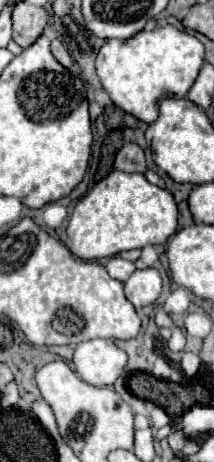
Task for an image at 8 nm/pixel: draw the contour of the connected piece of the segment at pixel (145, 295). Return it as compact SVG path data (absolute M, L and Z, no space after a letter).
M156 268L136 270L124 282L124 294L136 308L152 304L160 296L160 292L162 292L162 278Z

